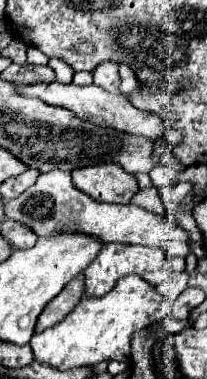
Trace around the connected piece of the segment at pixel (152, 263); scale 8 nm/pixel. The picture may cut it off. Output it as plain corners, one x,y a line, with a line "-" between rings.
107,243
107,245
101,249
101,253
97,255
95,263
91,263
91,265
83,271
83,275
85,275
85,293
91,295
91,297
101,297
101,295
109,293
121,277
131,275
131,273
141,275
141,277
147,279
151,285
159,285
161,281
165,281
165,279
173,273
173,267
171,267
165,251
159,249
159,247

